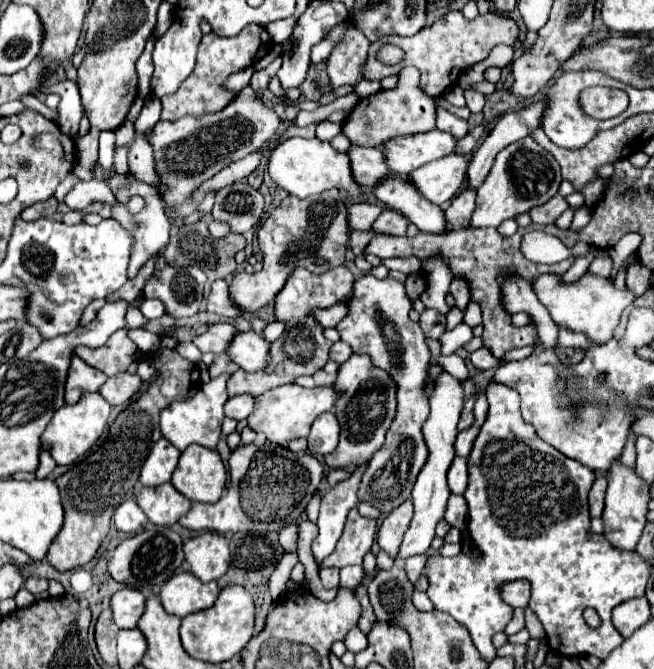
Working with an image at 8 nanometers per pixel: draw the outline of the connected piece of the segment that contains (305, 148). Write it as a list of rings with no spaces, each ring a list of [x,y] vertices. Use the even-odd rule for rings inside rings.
[[[291,137],[283,143],[279,143],[275,149],[271,149],[269,157],[269,167],[267,167],[271,179],[289,195],[295,195],[299,199],[305,199],[309,195],[319,195],[321,191],[327,189],[341,189],[347,191],[353,197],[359,197],[363,193],[363,187],[357,187],[351,177],[351,167],[349,167],[349,157],[347,153],[335,151],[327,141],[321,139],[301,139],[301,137]]]

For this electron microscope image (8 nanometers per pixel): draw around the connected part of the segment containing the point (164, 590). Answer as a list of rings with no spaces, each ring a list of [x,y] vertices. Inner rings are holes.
[[[177,573],[161,587],[161,603],[167,613],[185,617],[189,613],[209,609],[219,593],[217,581],[201,583],[193,573]]]

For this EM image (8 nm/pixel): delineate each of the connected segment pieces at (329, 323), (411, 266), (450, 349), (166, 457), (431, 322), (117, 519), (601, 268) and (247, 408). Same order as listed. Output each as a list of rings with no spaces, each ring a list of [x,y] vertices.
[[[343,303],[333,305],[333,307],[327,307],[327,309],[315,309],[313,311],[313,317],[323,327],[335,327],[335,323],[339,323],[345,315],[347,315],[347,307]]]
[[[414,256],[408,258],[396,257],[384,259],[382,260],[382,264],[389,270],[398,270],[407,275],[421,271],[421,261]]]
[[[459,323],[453,331],[447,331],[439,341],[441,341],[441,353],[443,355],[451,355],[455,353],[459,347],[467,345],[473,339],[473,331],[469,325]]]
[[[161,437],[153,445],[149,457],[145,459],[139,481],[145,487],[157,487],[161,483],[167,483],[177,467],[177,461],[179,461],[179,449],[173,447],[165,437]]]
[[[425,309],[419,319],[419,325],[421,325],[425,337],[431,337],[431,339],[439,339],[447,331],[445,323],[447,323],[445,315],[441,315],[437,311],[429,311],[429,309]]]
[[[127,499],[125,503],[121,503],[117,507],[117,511],[113,515],[113,525],[117,527],[117,531],[135,535],[147,525],[147,517],[133,499]]]
[[[596,258],[588,267],[588,272],[600,277],[608,277],[613,266],[613,260],[608,258]]]
[[[239,395],[239,397],[231,397],[225,403],[225,415],[235,419],[235,421],[243,421],[251,415],[255,405],[255,399],[251,395]]]

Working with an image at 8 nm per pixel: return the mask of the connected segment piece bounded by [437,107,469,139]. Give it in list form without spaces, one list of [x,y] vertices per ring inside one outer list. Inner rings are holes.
[[[437,107],[437,127],[439,127],[441,131],[447,131],[447,133],[455,135],[455,139],[465,137],[467,131],[469,131],[469,129],[467,129],[467,121],[451,115],[451,113],[449,113],[447,109],[443,109],[443,107]]]

